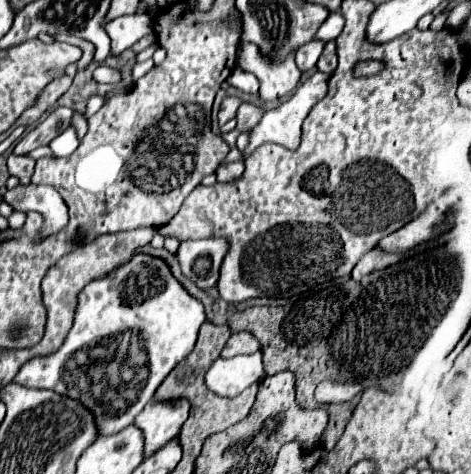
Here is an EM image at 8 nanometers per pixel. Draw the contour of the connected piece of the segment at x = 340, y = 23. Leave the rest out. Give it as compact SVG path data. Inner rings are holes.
M334 11L330 13L330 17L320 25L318 33L314 35L316 41L322 41L322 43L328 43L328 41L334 41L344 29L344 15L340 11Z

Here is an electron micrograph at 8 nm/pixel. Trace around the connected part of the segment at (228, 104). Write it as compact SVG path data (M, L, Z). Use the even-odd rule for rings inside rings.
M226 97L226 99L222 101L220 113L218 113L218 121L224 125L224 123L228 123L230 119L234 119L240 105L242 105L242 99L238 99L238 97Z

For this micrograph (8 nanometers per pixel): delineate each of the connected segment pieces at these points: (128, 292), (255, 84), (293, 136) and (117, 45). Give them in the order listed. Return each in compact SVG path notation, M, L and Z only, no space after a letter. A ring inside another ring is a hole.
M138 253L130 263L122 265L120 271L114 271L106 279L84 287L78 297L74 325L58 353L22 365L14 381L22 383L24 387L50 389L76 399L94 415L98 437L114 435L134 423L136 415L154 397L166 375L176 367L178 361L190 355L204 319L202 303L186 293L186 289L172 277L166 263L162 259Z
M234 69L226 81L244 93L258 93L258 87L260 87L258 79L254 79L254 75L250 75L242 69Z
M314 73L302 85L298 85L294 95L286 103L282 103L276 109L270 109L256 127L248 129L248 145L242 151L242 159L250 157L254 153L254 149L258 149L264 143L276 143L276 145L282 145L282 147L294 151L300 145L300 125L302 125L302 121L306 119L306 115L314 107L314 103L318 103L318 99L322 99L322 95L326 95L326 79L330 79L330 75Z
M146 13L138 15L126 15L110 21L106 25L106 33L110 37L110 55L118 57L126 49L130 49L136 41L140 41L144 35L152 31L152 19Z

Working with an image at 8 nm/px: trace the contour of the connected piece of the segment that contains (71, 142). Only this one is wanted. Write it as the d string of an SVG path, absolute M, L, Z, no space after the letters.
M68 127L66 131L62 131L62 135L58 135L54 143L50 143L50 149L54 151L56 157L68 157L76 151L76 147L78 147L78 137L74 127Z

